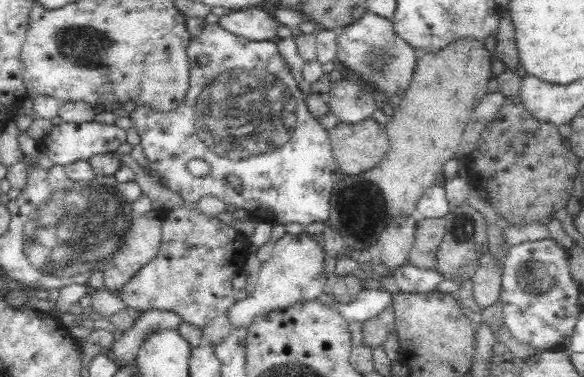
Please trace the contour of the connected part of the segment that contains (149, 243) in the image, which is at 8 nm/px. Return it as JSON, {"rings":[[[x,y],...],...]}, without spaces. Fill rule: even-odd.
{"rings":[[[154,209],[142,216],[134,216],[120,249],[113,254],[111,265],[101,271],[105,289],[120,291],[156,257],[162,239],[160,217],[161,212]]]}

